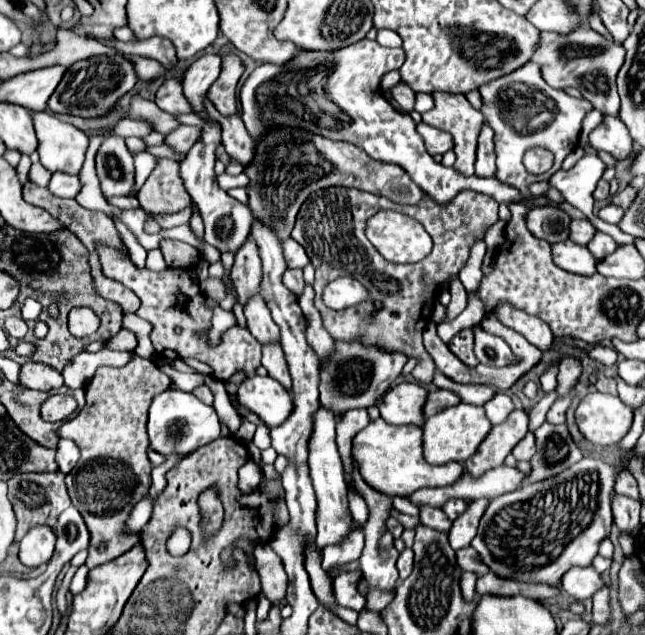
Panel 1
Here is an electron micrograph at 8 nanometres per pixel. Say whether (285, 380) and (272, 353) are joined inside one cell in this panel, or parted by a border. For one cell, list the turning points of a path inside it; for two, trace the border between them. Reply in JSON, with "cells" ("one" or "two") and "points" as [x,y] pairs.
{"cells":"one","points":[[278,367]]}

